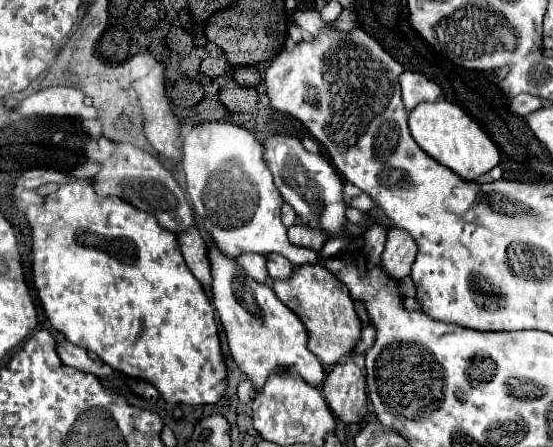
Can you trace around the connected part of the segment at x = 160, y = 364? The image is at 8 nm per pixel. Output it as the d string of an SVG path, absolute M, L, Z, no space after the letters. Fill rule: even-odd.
M91 182L61 184L57 192L43 196L43 204L27 208L27 222L29 222L31 234L33 234L33 284L37 288L37 296L43 304L47 320L61 336L65 336L65 340L69 340L71 344L81 346L89 352L95 352L105 364L113 366L117 372L121 372L125 376L151 382L167 402L213 404L219 400L219 396L223 394L223 390L227 386L227 382L225 382L227 370L225 370L225 362L223 362L223 354L221 354L215 310L213 310L211 300L207 298L203 286L199 284L199 280L189 272L175 232L161 228L153 214L135 208L131 202L121 200L119 196L99 196Z

